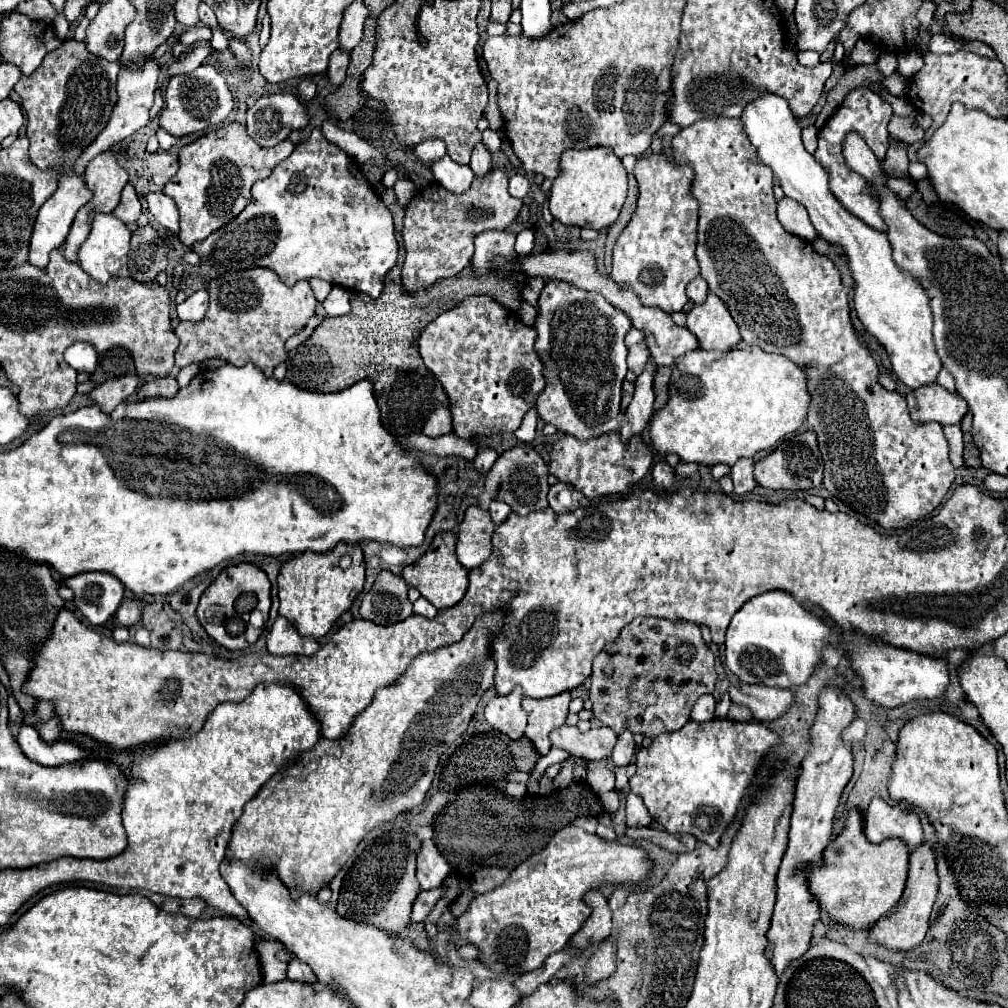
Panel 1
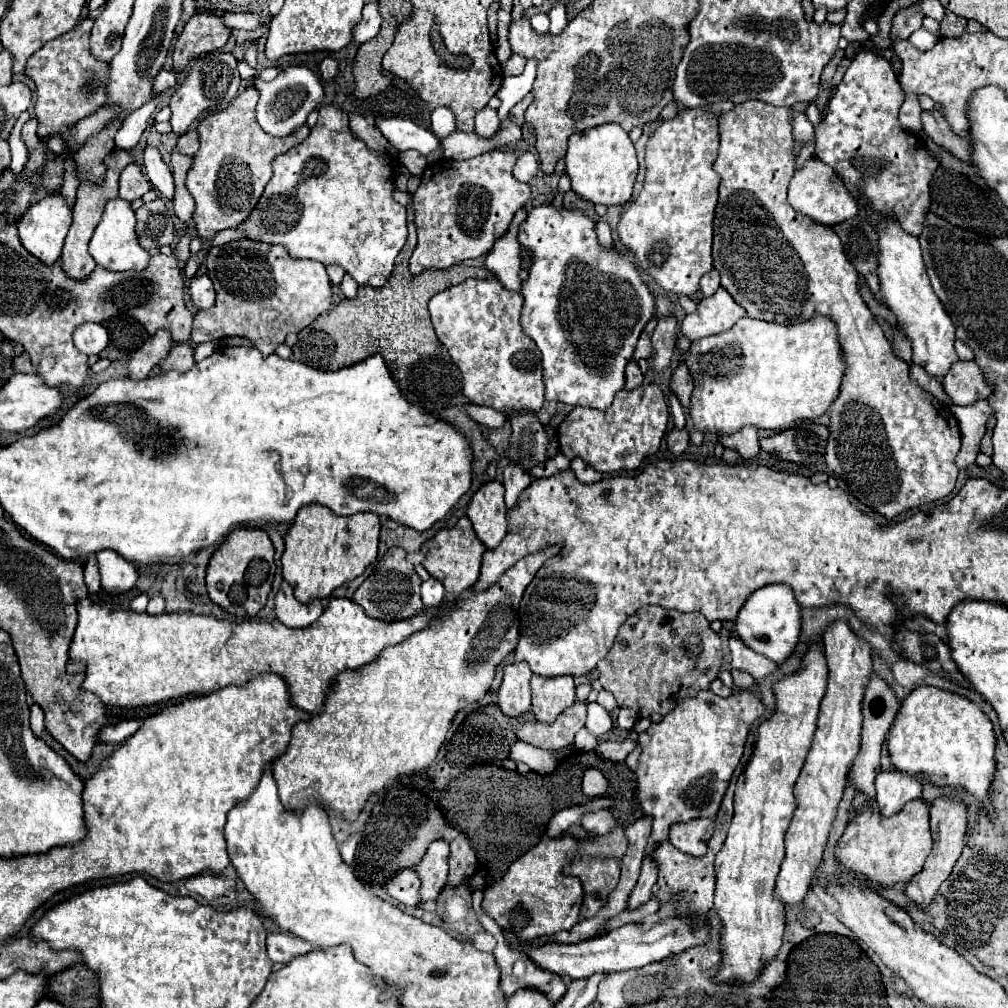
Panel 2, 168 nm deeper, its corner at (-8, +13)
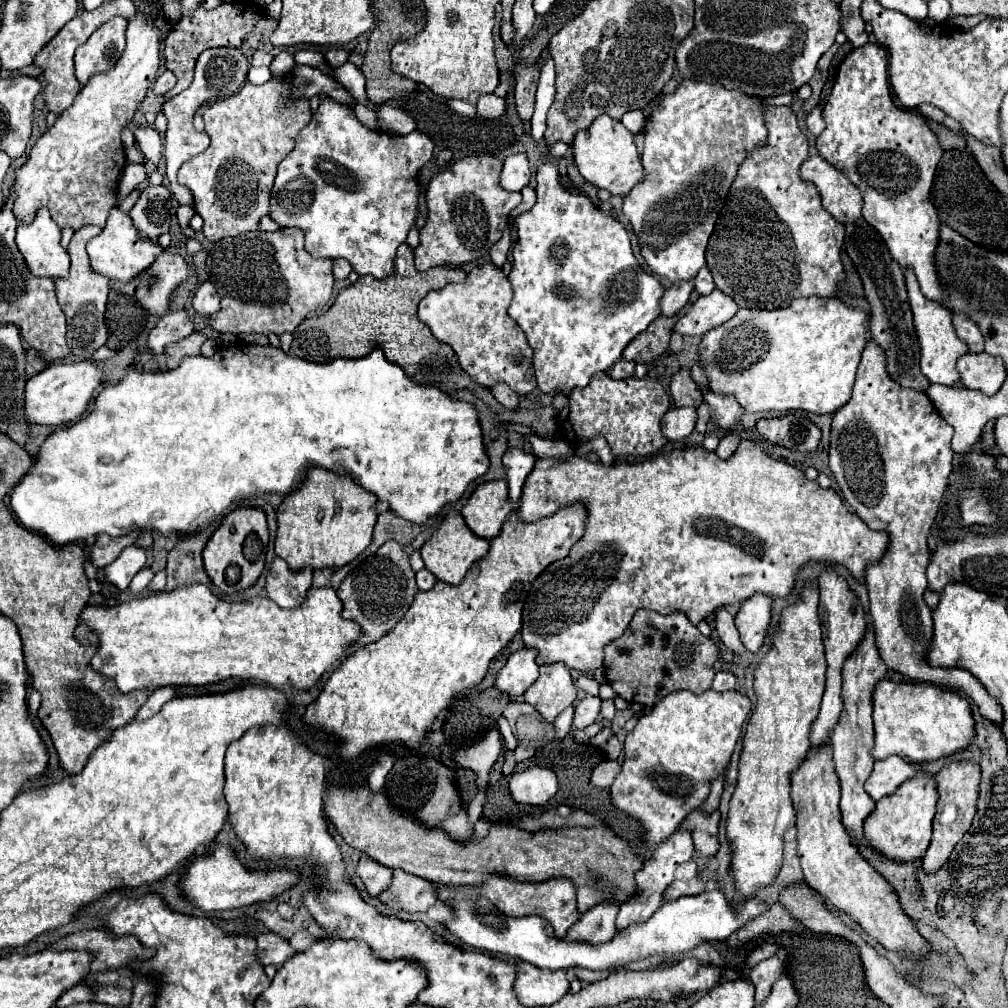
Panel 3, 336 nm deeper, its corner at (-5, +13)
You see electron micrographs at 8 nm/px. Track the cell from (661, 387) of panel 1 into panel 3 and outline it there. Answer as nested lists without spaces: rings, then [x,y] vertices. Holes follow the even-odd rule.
[[[680,368],[680,370],[672,376],[670,392],[672,392],[672,398],[674,398],[674,402],[676,402],[678,408],[682,408],[682,406],[698,408],[700,402],[702,402],[702,394],[700,394],[700,390],[696,388],[696,384],[694,384],[688,368]]]

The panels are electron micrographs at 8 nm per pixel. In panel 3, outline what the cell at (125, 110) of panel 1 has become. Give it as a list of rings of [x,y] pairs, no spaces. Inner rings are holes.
[[[166,70],[166,72],[155,81],[153,92],[158,95],[164,95],[174,84],[176,84],[176,76],[174,76],[170,70]]]

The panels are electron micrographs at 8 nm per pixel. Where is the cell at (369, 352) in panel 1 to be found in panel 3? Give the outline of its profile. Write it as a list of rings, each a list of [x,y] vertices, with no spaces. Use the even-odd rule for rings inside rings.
[[[402,244],[394,260],[394,272],[388,278],[376,280],[372,276],[364,276],[364,278],[360,276],[358,282],[340,290],[338,298],[334,300],[328,312],[320,316],[310,316],[308,320],[304,320],[294,332],[292,354],[304,360],[310,360],[310,362],[326,362],[326,356],[328,360],[362,358],[370,350],[380,348],[386,354],[386,358],[392,364],[398,364],[408,374],[408,378],[412,378],[414,382],[420,384],[422,380],[424,386],[436,386],[448,396],[454,396],[458,390],[468,388],[474,392],[476,398],[488,404],[488,408],[494,412],[498,420],[530,426],[536,436],[554,440],[556,438],[556,412],[552,406],[546,406],[540,410],[520,408],[516,412],[502,408],[494,400],[488,388],[476,386],[476,382],[472,382],[470,376],[460,368],[454,350],[438,342],[432,330],[418,318],[418,304],[430,290],[444,288],[448,282],[464,282],[464,280],[466,280],[466,272],[462,268],[440,266],[428,272],[414,270],[413,250],[408,244]]]

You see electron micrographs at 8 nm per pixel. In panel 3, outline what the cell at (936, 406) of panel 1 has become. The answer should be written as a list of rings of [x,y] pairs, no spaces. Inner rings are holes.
[[[964,354],[956,364],[960,372],[960,384],[970,390],[980,390],[994,396],[1006,380],[1006,368],[1000,358],[982,354]]]

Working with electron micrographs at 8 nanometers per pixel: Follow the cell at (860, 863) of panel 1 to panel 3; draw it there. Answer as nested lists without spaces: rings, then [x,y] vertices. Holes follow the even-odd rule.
[[[918,772],[912,780],[908,780],[908,784],[902,784],[892,796],[886,796],[876,804],[876,810],[864,820],[864,838],[870,842],[872,850],[876,850],[886,860],[912,862],[916,858],[922,858],[932,838],[936,800],[938,794],[934,778]]]

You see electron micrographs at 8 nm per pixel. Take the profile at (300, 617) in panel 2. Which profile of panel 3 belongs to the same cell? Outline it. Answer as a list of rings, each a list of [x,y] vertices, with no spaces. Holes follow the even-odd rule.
[[[274,558],[274,566],[266,578],[266,592],[272,602],[276,602],[280,608],[294,610],[304,604],[310,586],[310,568],[304,568],[304,572],[292,572],[288,564],[284,564],[284,560]]]

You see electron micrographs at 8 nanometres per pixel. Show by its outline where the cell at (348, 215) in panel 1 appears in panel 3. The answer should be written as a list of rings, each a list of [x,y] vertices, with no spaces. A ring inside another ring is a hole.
[[[324,98],[310,124],[300,132],[294,150],[278,166],[268,216],[280,228],[300,228],[306,238],[306,252],[314,258],[344,258],[356,274],[384,280],[394,270],[396,248],[416,222],[416,174],[432,158],[432,150],[434,144],[422,132],[392,136],[382,130],[370,130],[356,120],[348,106]]]

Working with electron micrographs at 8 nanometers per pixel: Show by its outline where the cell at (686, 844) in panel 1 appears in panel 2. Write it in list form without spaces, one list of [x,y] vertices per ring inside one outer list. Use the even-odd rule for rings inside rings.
[[[699,818],[685,824],[673,824],[669,830],[669,842],[685,854],[703,856],[707,852],[707,842],[715,830],[713,818]]]

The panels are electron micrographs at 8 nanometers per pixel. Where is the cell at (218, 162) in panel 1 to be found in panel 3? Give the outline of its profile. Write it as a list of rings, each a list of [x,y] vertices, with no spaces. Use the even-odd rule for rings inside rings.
[[[288,76],[272,78],[262,86],[246,82],[238,94],[202,112],[210,146],[180,168],[178,182],[190,188],[194,210],[204,220],[202,232],[210,242],[256,230],[258,220],[268,214],[276,168],[294,148],[310,116],[308,100],[288,100]]]

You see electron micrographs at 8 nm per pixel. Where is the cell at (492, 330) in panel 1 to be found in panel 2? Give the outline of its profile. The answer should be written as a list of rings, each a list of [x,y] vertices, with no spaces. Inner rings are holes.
[[[467,278],[465,282],[451,286],[439,294],[435,294],[429,300],[429,314],[431,322],[435,326],[435,334],[439,342],[449,350],[453,362],[463,372],[463,390],[467,398],[471,398],[477,406],[491,406],[499,412],[537,412],[543,404],[543,366],[541,356],[533,340],[529,340],[519,324],[523,308],[523,298],[519,292],[511,292],[503,288],[497,278],[479,280],[479,278]]]

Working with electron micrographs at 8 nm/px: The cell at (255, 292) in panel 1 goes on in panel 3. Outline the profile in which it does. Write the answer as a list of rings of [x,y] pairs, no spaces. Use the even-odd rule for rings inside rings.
[[[284,228],[276,232],[246,232],[236,238],[224,238],[212,246],[206,260],[206,272],[210,282],[214,284],[220,296],[220,312],[206,316],[210,328],[216,332],[232,332],[232,334],[276,334],[294,332],[296,326],[306,320],[312,312],[322,310],[332,296],[334,276],[332,276],[332,260],[312,258],[304,250],[304,232],[298,228]]]

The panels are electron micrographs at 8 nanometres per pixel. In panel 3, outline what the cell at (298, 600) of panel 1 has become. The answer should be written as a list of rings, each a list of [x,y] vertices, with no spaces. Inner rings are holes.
[[[316,468],[316,472],[308,476],[308,484],[304,484],[296,496],[282,500],[278,508],[276,556],[294,572],[306,566],[312,570],[334,570],[350,564],[372,544],[372,532],[378,518],[376,502],[376,496],[364,492],[360,486],[352,484],[352,480]],[[318,512],[322,512],[322,518],[318,518]]]

